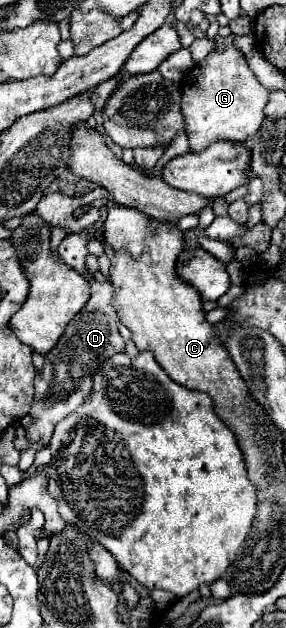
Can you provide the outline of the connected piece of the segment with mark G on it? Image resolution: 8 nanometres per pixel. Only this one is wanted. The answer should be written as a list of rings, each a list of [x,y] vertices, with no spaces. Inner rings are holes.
[[[234,43],[220,51],[212,51],[192,67],[182,85],[182,117],[190,149],[202,151],[218,139],[246,141],[260,129],[266,103],[268,89],[260,85],[256,75],[250,71],[244,53]]]

